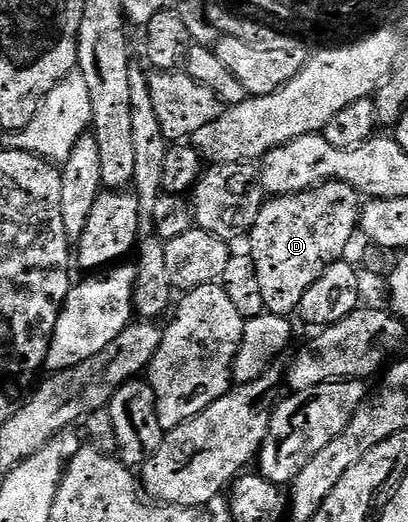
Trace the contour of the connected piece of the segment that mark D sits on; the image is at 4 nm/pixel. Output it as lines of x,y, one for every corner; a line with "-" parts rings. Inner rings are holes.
327,180
324,184
316,184
314,188
290,196
266,199
259,210
259,218
255,218
255,226
247,234
250,248
248,251
254,260
266,313
286,318
296,313
303,294
307,294
307,286
311,286
311,282
315,282
315,278
319,278
319,274
323,274
329,264
342,259
353,240
353,235
358,235
362,203
361,193
342,180

